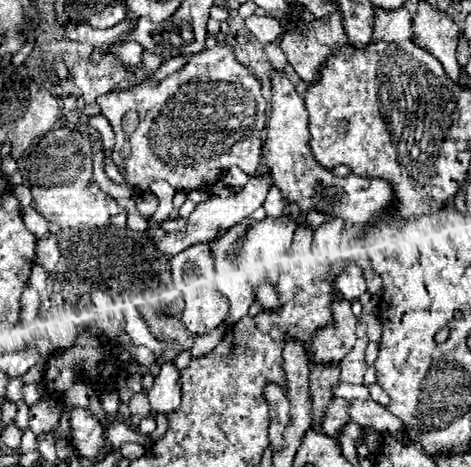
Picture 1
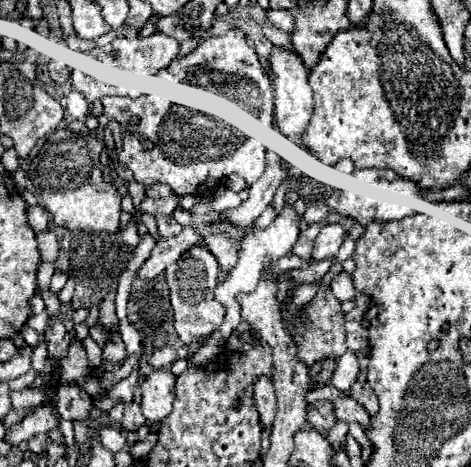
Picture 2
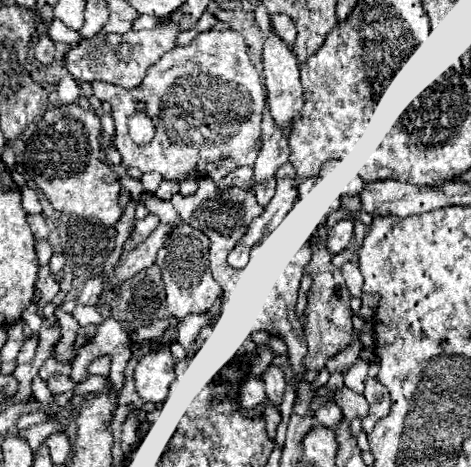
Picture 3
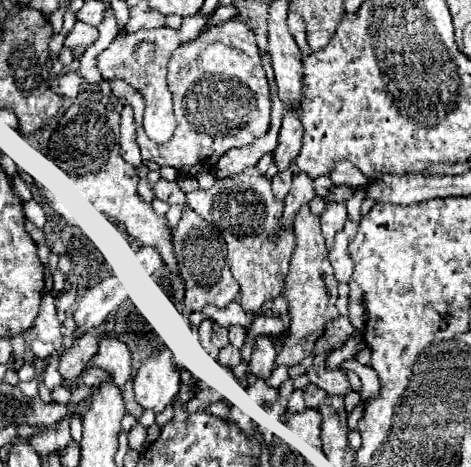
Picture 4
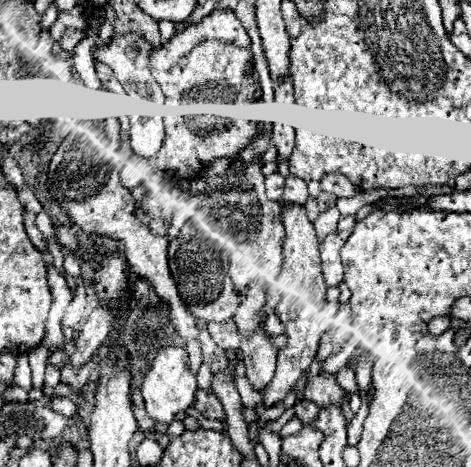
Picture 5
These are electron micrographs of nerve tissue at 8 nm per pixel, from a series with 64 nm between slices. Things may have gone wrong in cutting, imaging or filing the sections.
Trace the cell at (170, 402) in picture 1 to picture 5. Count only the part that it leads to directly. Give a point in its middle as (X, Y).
(170, 387)

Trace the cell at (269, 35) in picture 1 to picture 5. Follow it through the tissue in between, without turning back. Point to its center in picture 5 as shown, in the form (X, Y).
(293, 20)

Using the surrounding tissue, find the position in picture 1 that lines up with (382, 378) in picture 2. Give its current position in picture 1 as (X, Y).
(389, 370)

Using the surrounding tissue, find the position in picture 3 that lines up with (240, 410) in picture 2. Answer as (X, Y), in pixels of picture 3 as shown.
(253, 412)

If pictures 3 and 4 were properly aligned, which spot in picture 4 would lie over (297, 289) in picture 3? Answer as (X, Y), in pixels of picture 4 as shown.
(285, 279)

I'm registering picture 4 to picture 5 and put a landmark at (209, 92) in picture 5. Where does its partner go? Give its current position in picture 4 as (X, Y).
(220, 92)

